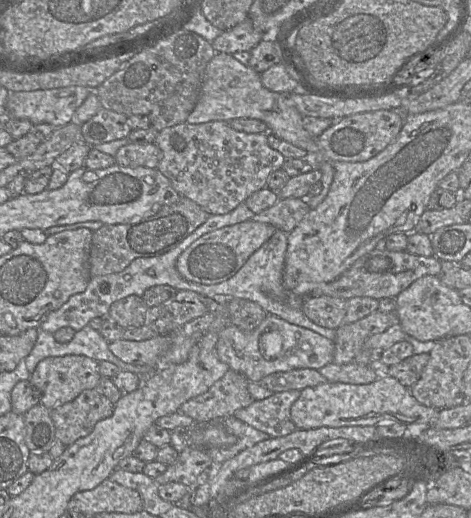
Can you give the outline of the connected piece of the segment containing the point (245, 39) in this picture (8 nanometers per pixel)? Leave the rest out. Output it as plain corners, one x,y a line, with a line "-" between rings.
248,17
237,26
223,31
221,35
211,42
211,45
216,52
232,55
241,51
250,52
265,37
266,34
257,28

